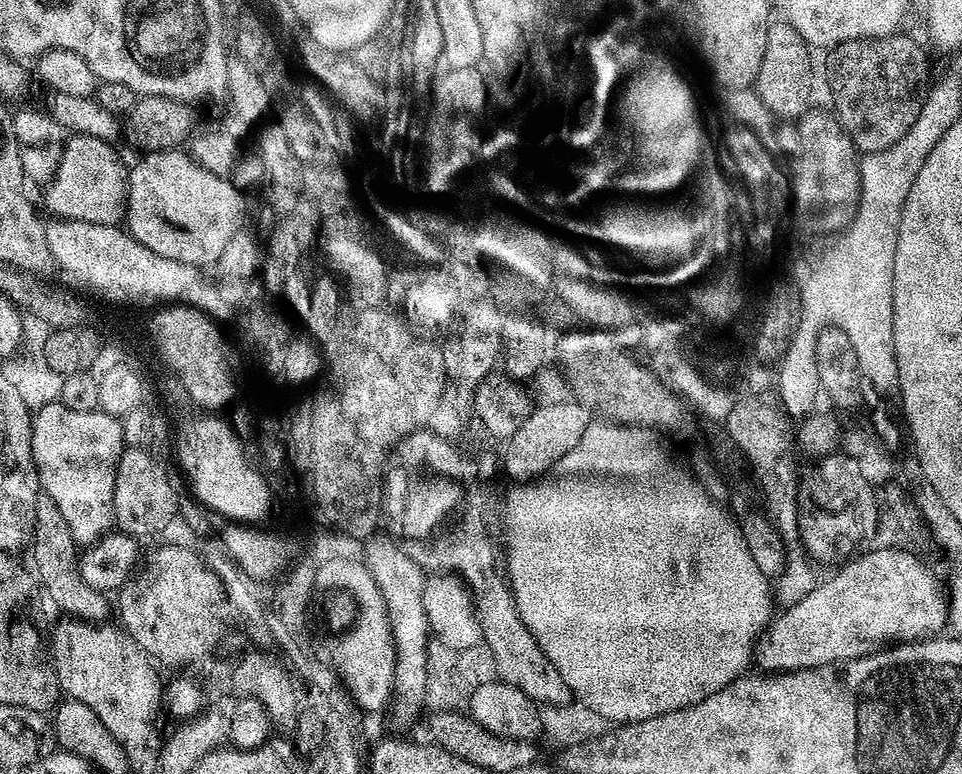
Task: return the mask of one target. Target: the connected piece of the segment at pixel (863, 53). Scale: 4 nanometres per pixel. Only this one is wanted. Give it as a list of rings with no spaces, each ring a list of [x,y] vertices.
[[[879,36],[842,42],[831,49],[832,56],[832,100],[840,115],[839,127],[843,129],[861,153],[867,154],[886,150],[894,146],[918,122],[922,108],[928,97],[928,89],[934,80],[932,68],[928,65],[930,56],[924,52],[922,44],[904,37]]]

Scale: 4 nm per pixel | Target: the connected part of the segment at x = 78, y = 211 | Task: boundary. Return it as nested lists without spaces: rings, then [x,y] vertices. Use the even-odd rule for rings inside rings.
[[[78,136],[67,137],[64,153],[52,179],[47,181],[44,204],[53,217],[81,220],[86,223],[119,225],[126,212],[128,182],[126,164],[120,161],[113,145],[107,140]]]

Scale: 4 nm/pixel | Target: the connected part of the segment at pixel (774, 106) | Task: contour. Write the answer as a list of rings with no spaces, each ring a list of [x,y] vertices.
[[[769,23],[766,34],[766,54],[756,75],[754,90],[773,116],[784,120],[796,120],[808,108],[812,100],[812,56],[810,45],[792,23]]]

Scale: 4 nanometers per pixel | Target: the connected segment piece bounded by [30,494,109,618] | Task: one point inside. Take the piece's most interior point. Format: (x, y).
(54, 550)

